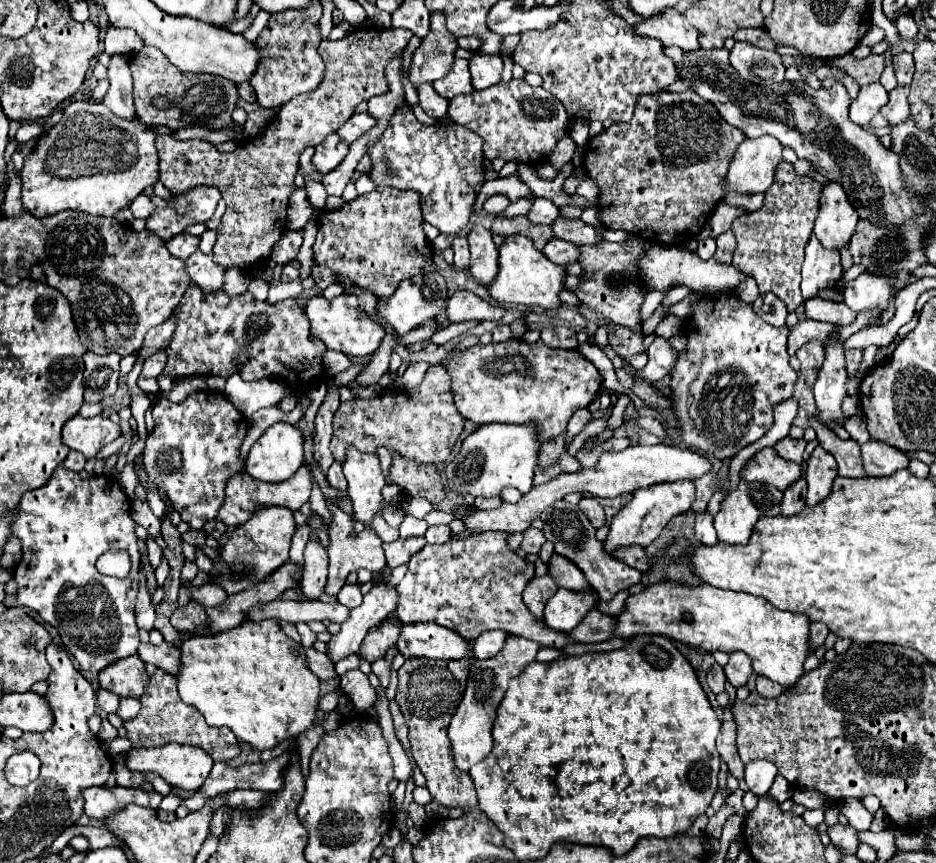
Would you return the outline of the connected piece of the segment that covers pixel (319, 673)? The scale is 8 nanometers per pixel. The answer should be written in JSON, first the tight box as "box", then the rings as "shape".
{"box":[303,648,335,680],"shape":[[[303,648],[305,656],[307,656],[307,668],[319,678],[319,680],[329,680],[335,674],[333,662],[329,660],[329,656],[325,656],[325,652],[317,652],[315,648]]]}

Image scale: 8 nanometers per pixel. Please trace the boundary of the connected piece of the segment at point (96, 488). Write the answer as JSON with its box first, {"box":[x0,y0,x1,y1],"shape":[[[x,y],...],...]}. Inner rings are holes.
{"box":[11,466,139,674],"shape":[[[63,466],[53,472],[49,484],[25,492],[17,506],[17,516],[11,522],[11,532],[21,540],[23,556],[17,564],[13,578],[17,582],[17,600],[21,606],[35,610],[47,624],[55,626],[61,634],[65,648],[73,654],[83,670],[99,674],[105,666],[115,660],[133,656],[139,644],[139,632],[135,624],[135,600],[139,592],[139,548],[135,538],[135,522],[129,510],[129,498],[115,478],[105,474],[89,476],[83,480],[79,474],[65,470]],[[107,550],[127,550],[133,568],[127,578],[111,578],[97,572],[95,562]]]}

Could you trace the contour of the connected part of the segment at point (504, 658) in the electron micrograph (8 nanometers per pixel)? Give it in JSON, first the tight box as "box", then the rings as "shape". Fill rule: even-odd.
{"box":[449,634,541,772],"shape":[[[509,634],[505,646],[501,652],[489,660],[475,660],[471,664],[469,680],[465,694],[453,714],[451,726],[449,726],[449,738],[453,742],[453,754],[455,754],[455,766],[461,772],[469,772],[469,768],[477,762],[481,762],[493,748],[493,738],[491,738],[491,728],[493,720],[497,714],[497,708],[507,692],[507,684],[513,676],[519,676],[527,664],[531,664],[539,652],[541,644],[531,642],[527,638]]]}

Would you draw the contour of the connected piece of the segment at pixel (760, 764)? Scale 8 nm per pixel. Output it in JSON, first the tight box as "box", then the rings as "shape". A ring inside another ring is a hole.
{"box":[745,760,777,796],"shape":[[[753,760],[745,766],[745,782],[757,796],[765,796],[777,776],[777,766],[767,760]]]}

